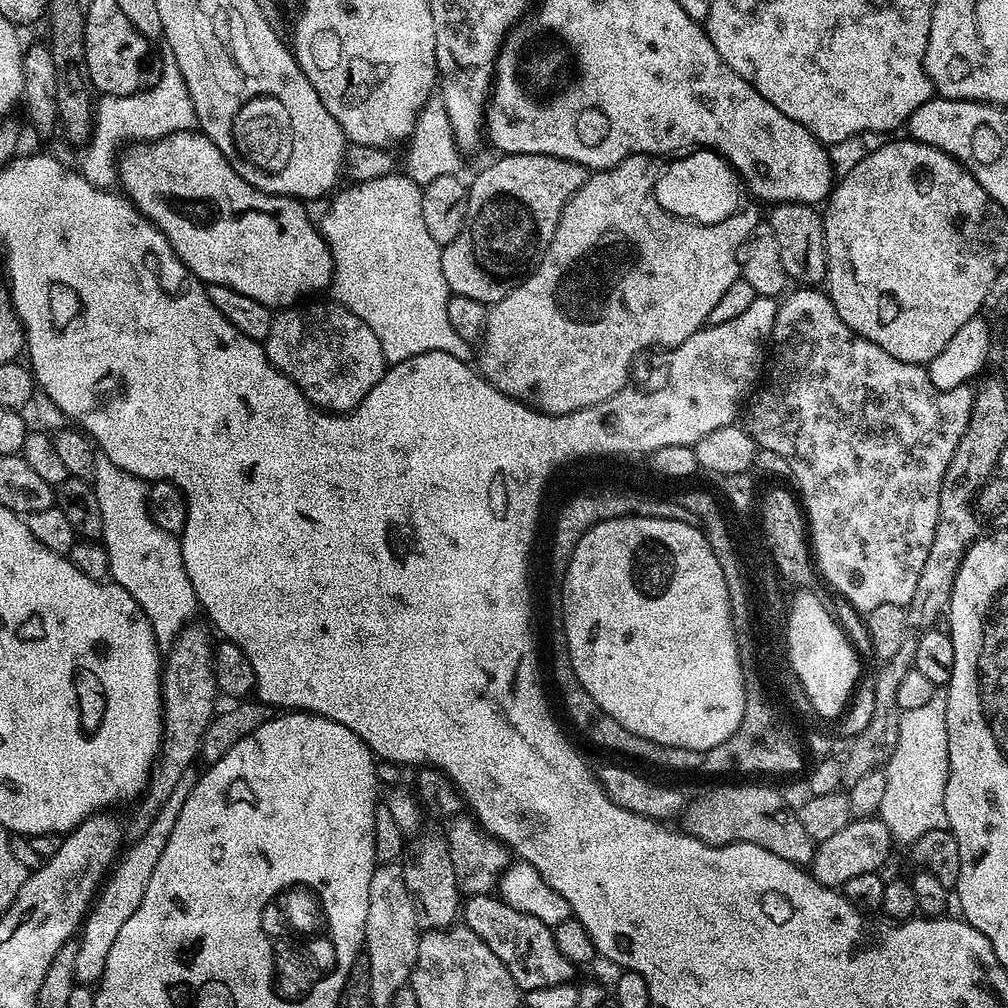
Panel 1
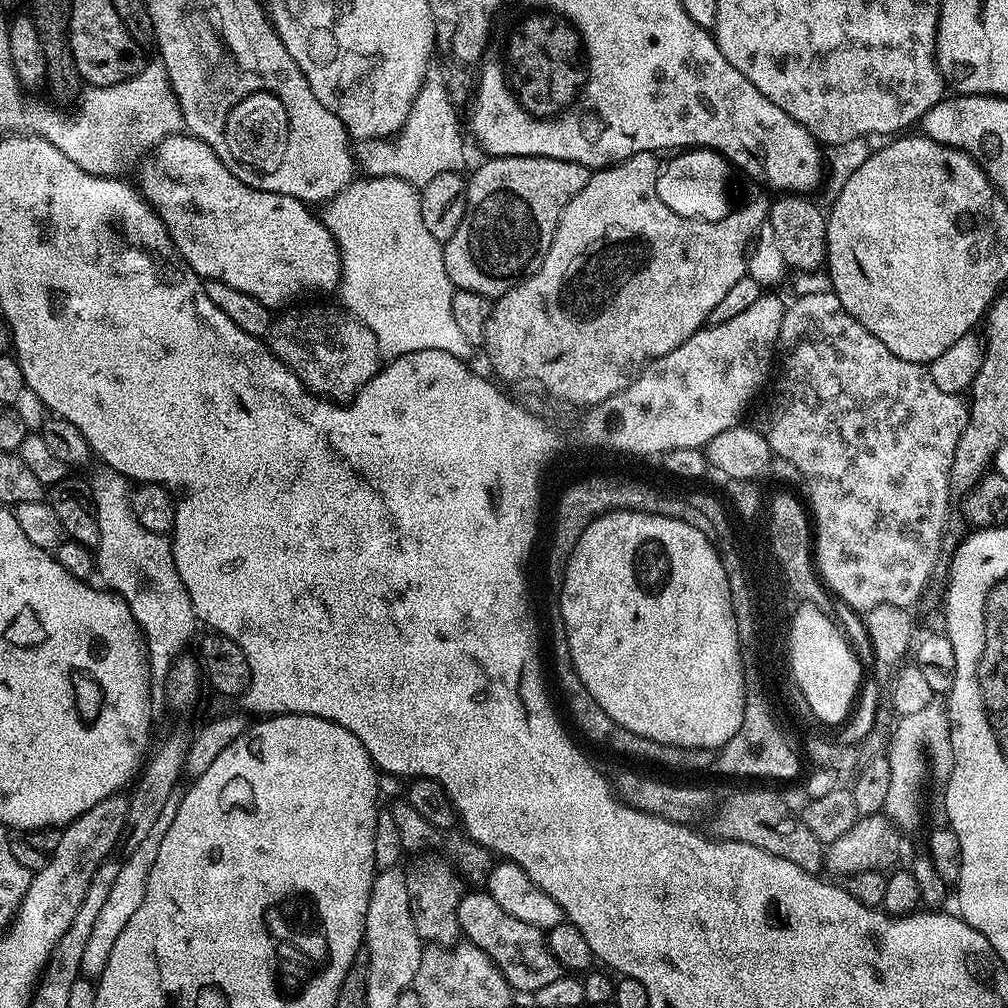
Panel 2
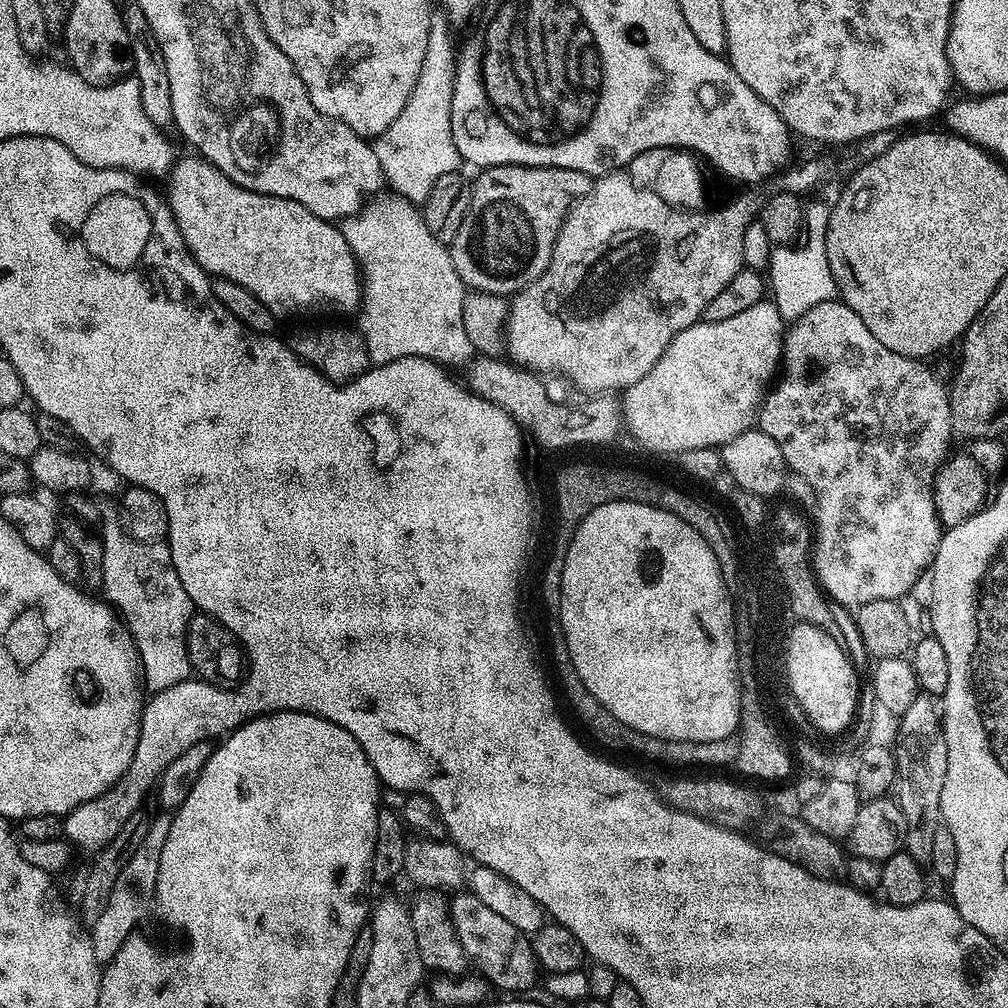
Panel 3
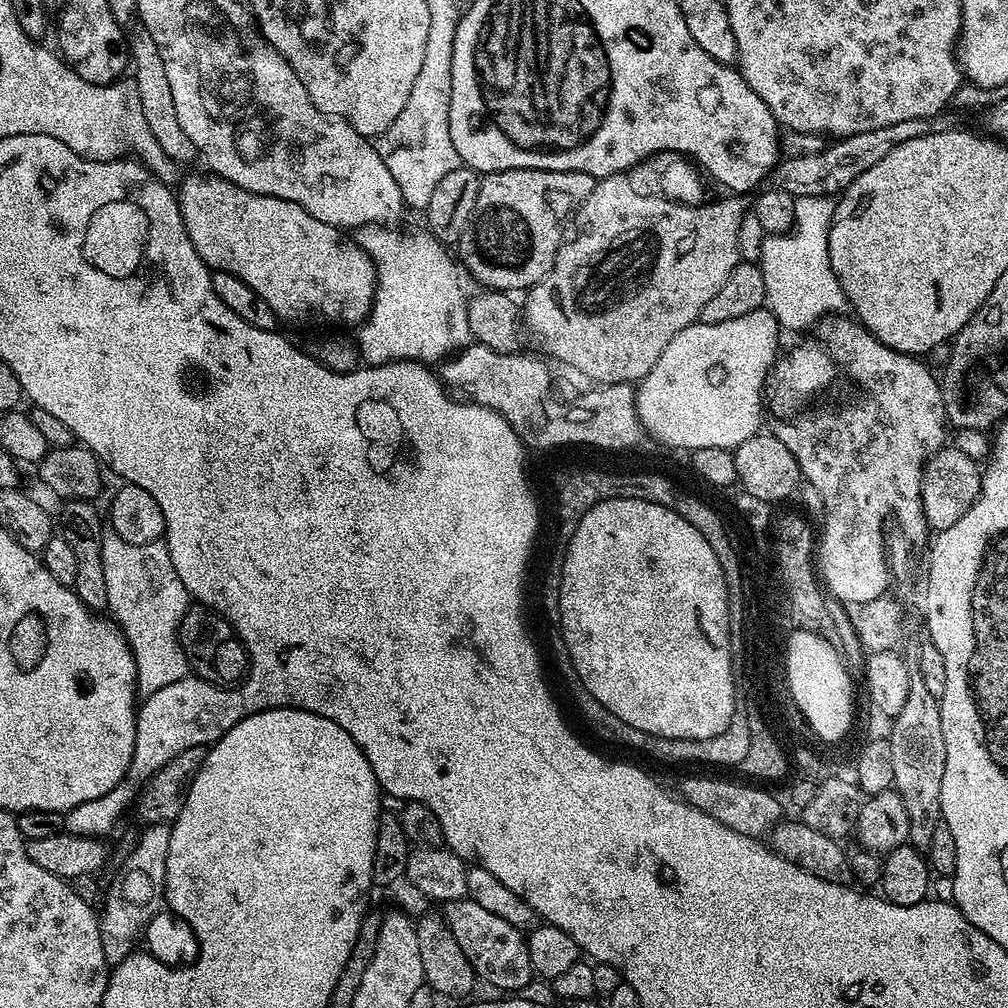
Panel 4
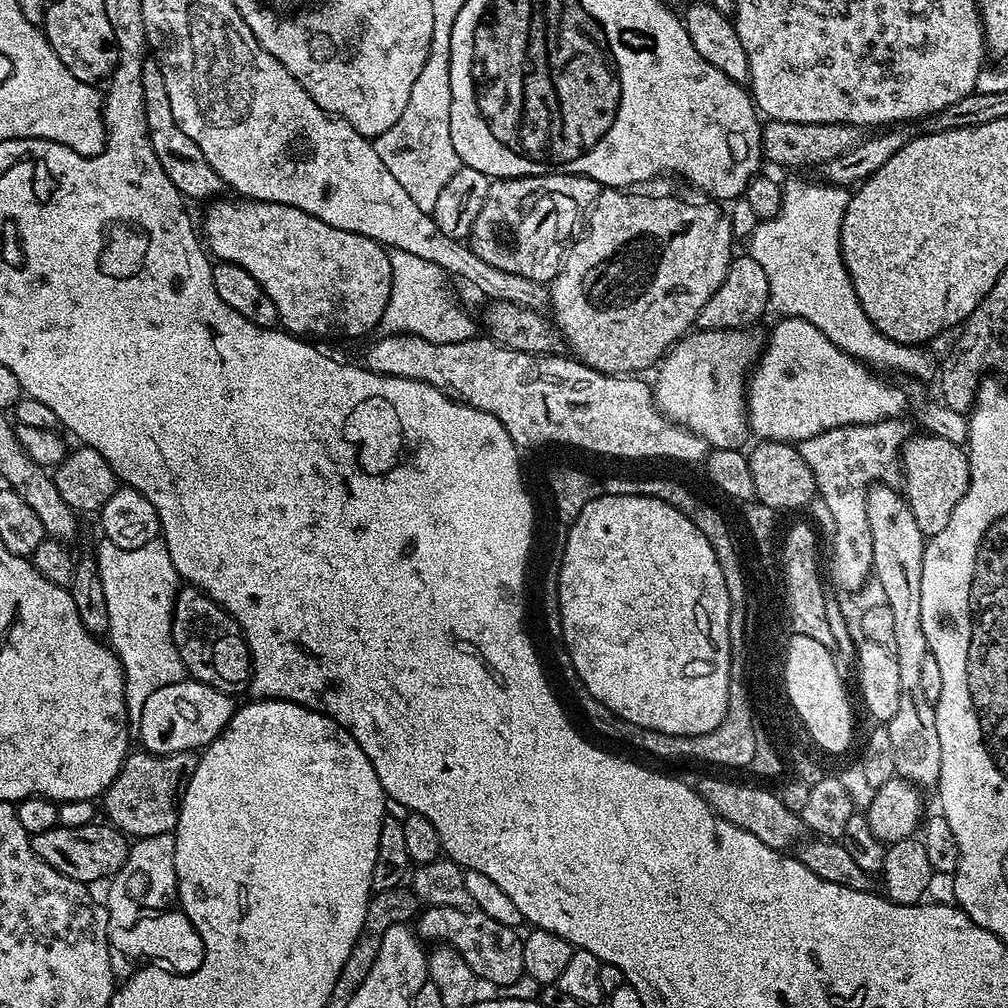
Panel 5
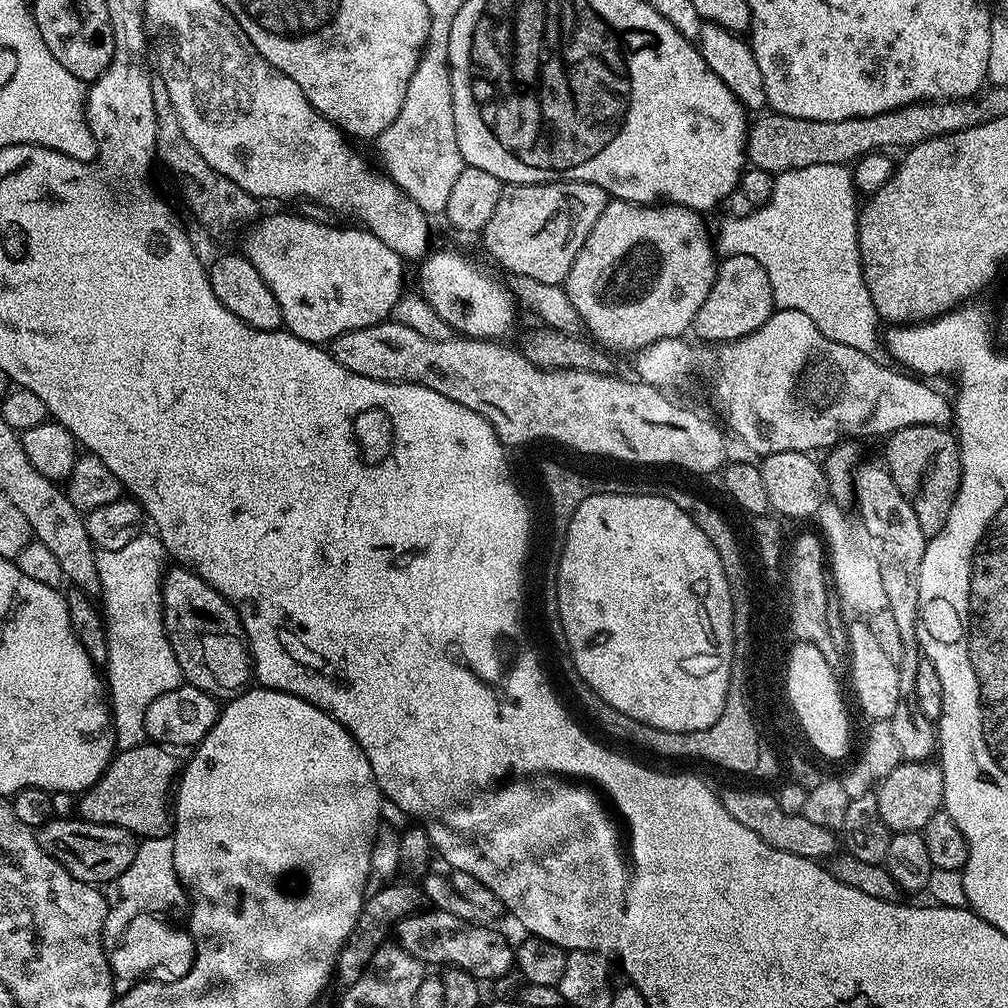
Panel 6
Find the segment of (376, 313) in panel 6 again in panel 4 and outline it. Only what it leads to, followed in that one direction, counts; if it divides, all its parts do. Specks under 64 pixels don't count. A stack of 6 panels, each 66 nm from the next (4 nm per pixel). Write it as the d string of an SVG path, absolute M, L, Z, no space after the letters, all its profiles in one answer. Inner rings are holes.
M215 174L208 176L188 176L184 181L181 179L179 181L179 184L181 184L180 192L178 191L178 203L180 217L184 219L186 226L186 234L194 246L194 250L198 250L198 254L209 269L229 272L238 278L242 278L242 282L246 282L246 286L250 286L250 290L254 290L254 294L262 297L266 306L270 306L270 310L274 310L276 319L280 322L293 320L296 324L353 324L353 326L359 326L367 320L368 311L372 308L372 299L376 293L376 266L372 262L372 257L364 251L359 243L351 244L344 237L345 233L341 229L330 226L326 222L318 222L318 218L314 218L309 212L302 210L302 206L298 206L292 200L254 194L250 190L242 190L236 187L229 180L224 180Z

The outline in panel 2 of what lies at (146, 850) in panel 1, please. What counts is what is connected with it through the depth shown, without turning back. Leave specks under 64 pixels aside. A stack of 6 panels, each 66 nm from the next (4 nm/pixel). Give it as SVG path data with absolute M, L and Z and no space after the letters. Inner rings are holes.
M175 799L166 802L162 815L155 820L154 826L146 833L146 838L126 862L122 862L122 871L118 874L110 895L102 905L102 911L98 913L98 922L94 922L94 930L90 933L90 942L86 942L86 950L82 954L81 973L88 978L98 978L102 970L106 970L110 950L114 950L114 941L118 934L122 934L122 926L130 922L131 916L142 906L142 898L146 898L146 878L150 878L150 866L154 866L154 858L158 858L158 846L162 846L162 838L166 838L166 830L170 830L170 822L174 822L177 801Z

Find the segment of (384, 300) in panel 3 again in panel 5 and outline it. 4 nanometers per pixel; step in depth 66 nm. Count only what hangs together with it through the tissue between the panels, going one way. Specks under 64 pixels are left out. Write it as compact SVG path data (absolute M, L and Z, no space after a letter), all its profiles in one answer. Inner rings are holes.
M393 251L390 255L392 267L392 293L384 311L382 328L388 334L419 336L431 344L446 344L473 339L476 324L456 305L448 293L449 277L434 261L426 261L415 254Z

